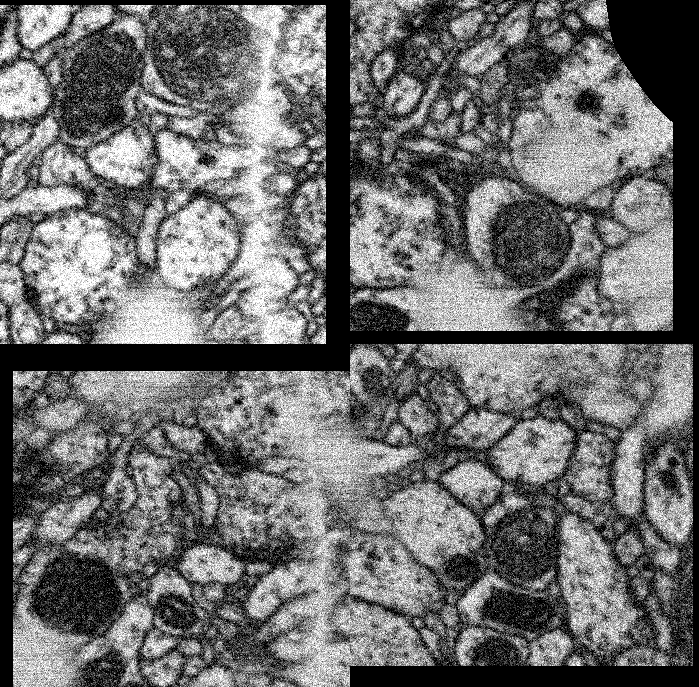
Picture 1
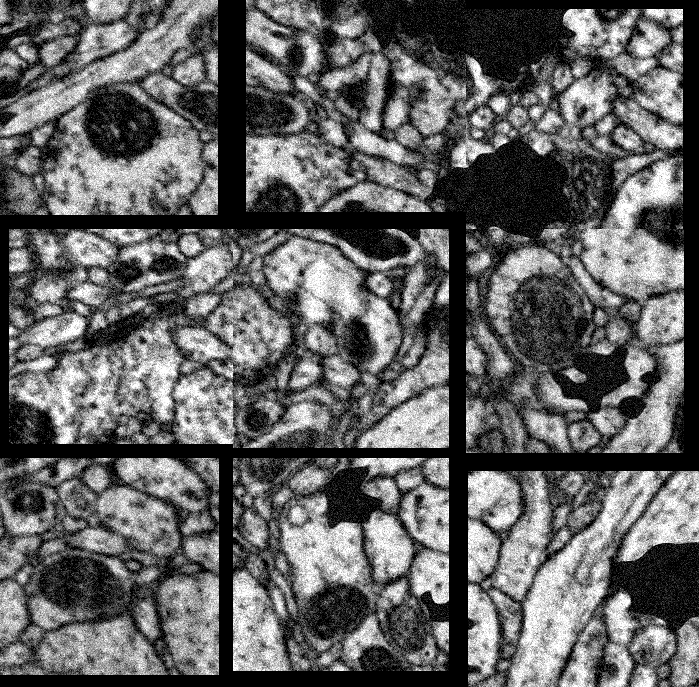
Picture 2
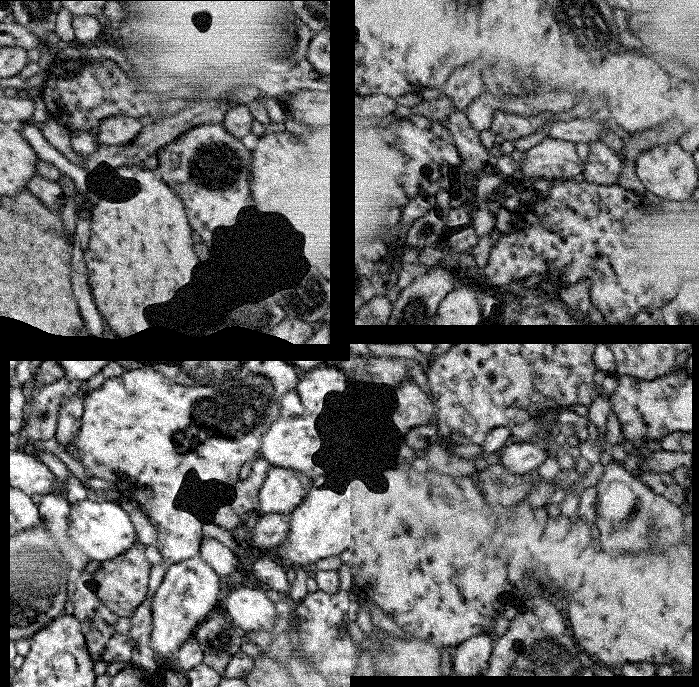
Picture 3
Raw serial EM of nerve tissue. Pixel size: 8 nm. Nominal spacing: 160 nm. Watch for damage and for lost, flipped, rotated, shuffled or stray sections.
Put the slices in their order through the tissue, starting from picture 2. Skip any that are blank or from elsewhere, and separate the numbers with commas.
2, 1, 3

